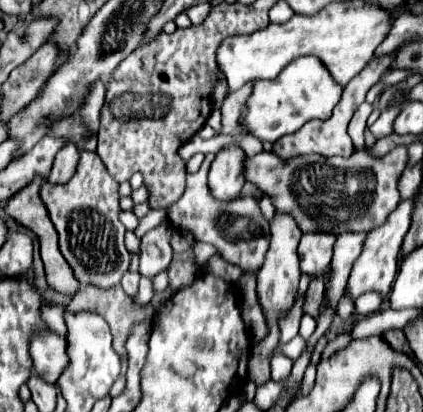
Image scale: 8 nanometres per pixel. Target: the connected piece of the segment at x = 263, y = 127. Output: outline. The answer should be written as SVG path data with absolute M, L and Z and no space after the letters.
M301 57L283 69L271 81L253 81L253 91L241 109L241 123L249 135L255 135L259 141L275 143L279 137L295 133L307 121L329 119L333 107L339 103L343 87L339 87L325 65L317 57Z

